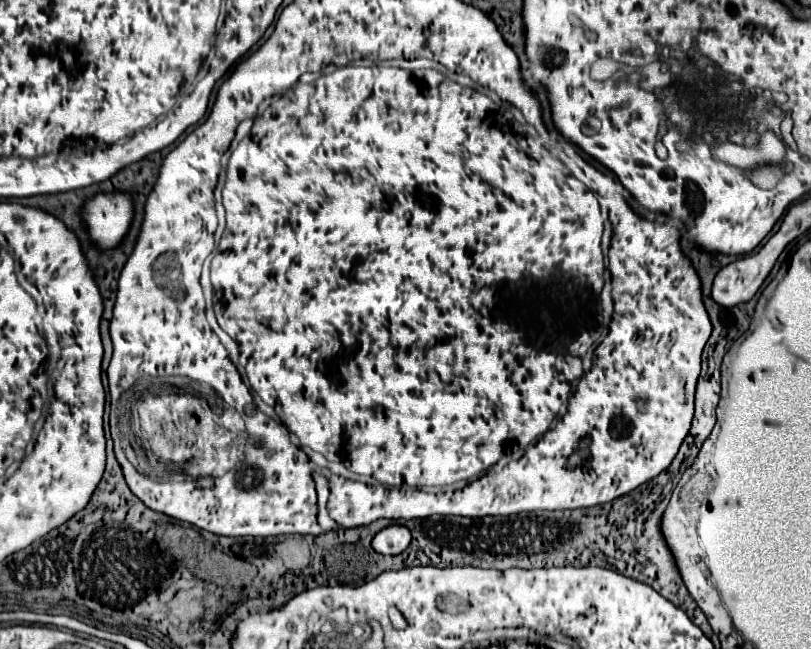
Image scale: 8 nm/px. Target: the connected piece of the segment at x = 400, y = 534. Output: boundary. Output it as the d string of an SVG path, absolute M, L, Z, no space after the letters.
M388 525L372 539L374 551L382 555L402 553L410 543L410 529L404 525Z

